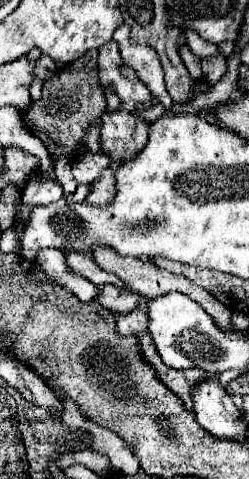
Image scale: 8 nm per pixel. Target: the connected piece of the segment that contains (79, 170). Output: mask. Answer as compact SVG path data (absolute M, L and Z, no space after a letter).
M94 153L84 157L82 161L76 161L72 165L72 173L80 185L88 185L92 177L100 175L100 169L106 169L108 165L110 165L110 159L104 153Z

